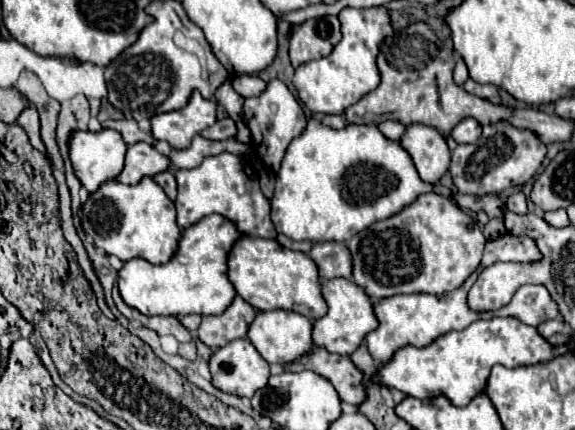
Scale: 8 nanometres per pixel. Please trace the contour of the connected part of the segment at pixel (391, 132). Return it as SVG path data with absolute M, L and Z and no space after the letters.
M391 120L389 122L379 122L377 128L387 140L399 140L403 136L403 132L405 132L403 124L397 124L397 122L391 122Z

